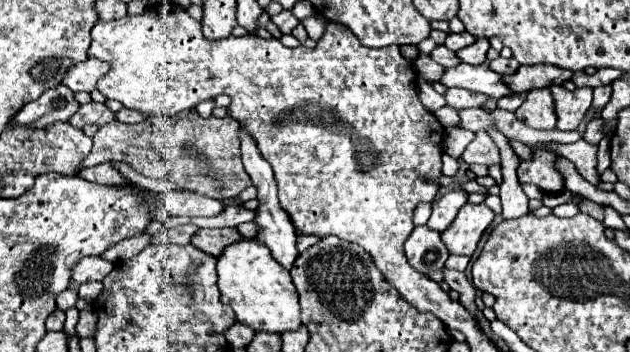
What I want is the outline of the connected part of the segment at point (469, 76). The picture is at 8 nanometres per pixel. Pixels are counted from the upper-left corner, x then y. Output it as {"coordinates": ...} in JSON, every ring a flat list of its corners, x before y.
{"coordinates":[[458,64,454,68,446,68,440,78,440,84,444,84,446,88,458,86,472,92,480,92,494,100,512,94,510,90,506,90,506,86,502,86,502,76,492,72,486,64,478,64,478,66]]}

